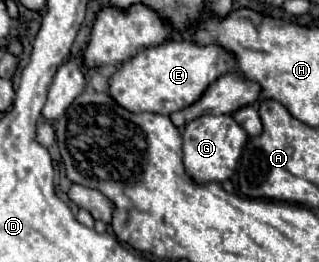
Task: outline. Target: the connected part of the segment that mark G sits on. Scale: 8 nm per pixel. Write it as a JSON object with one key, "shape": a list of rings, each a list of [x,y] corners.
{"shape":[[[205,114],[191,120],[183,132],[183,164],[189,178],[193,178],[193,182],[197,184],[225,182],[235,172],[245,142],[247,142],[245,130],[229,114],[223,116]]]}

